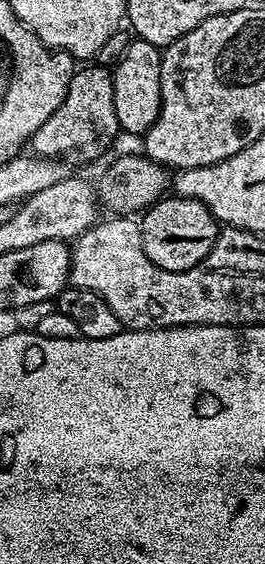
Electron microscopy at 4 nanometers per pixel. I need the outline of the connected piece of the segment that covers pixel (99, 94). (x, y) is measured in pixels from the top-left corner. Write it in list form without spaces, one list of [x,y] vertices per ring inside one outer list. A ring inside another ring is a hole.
[[[96,63],[86,65],[89,65],[86,69],[78,68],[74,72],[63,103],[59,103],[55,115],[51,115],[51,119],[47,119],[47,123],[43,123],[43,127],[39,127],[39,131],[32,137],[32,152],[36,156],[46,159],[61,159],[64,158],[64,153],[78,153],[81,157],[97,157],[112,143],[113,136],[119,133],[117,116],[115,115],[115,91],[113,90],[112,72],[106,66]]]

